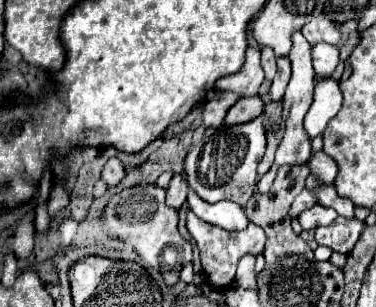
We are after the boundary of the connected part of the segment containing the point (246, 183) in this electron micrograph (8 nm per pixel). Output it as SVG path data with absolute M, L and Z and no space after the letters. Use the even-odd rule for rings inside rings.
M254 118L246 124L222 126L222 128L206 128L202 140L198 140L186 154L184 174L188 186L206 202L232 200L244 206L256 190L258 174L256 168L266 150L266 134L262 126L264 118Z

